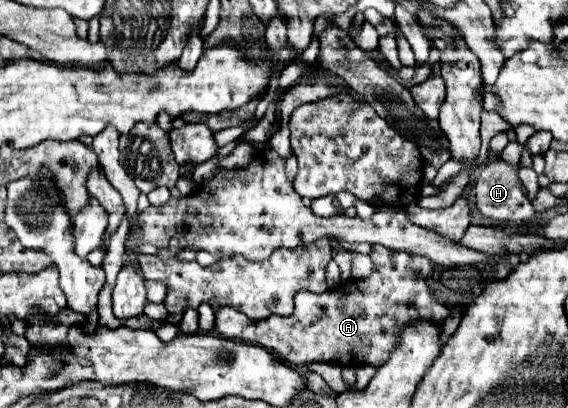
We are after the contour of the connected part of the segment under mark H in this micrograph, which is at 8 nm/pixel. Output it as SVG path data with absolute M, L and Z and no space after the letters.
M491 158L489 164L481 166L479 170L479 178L475 184L475 196L477 196L477 208L479 212L495 222L521 222L521 220L529 220L535 214L531 200L523 194L521 186L519 186L519 176L517 176L517 168L505 164L501 158Z

